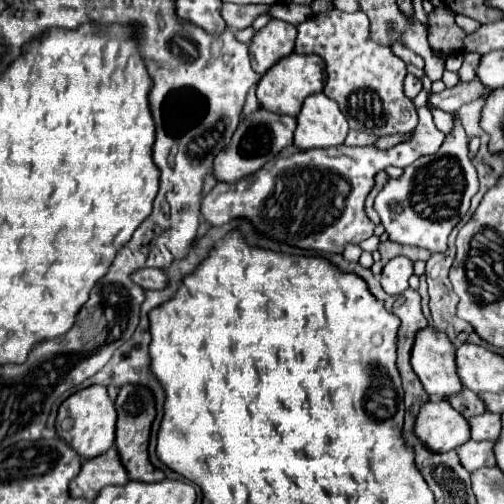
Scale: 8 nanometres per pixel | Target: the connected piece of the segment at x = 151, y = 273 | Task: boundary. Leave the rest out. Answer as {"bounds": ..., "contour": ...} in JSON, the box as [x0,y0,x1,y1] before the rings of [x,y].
{"bounds":[130,267,168,289],"contour":[[[156,267],[138,269],[138,271],[134,271],[130,277],[132,277],[134,283],[138,283],[138,285],[144,287],[144,289],[162,289],[162,287],[166,287],[166,283],[168,283],[168,279],[166,279],[166,275],[162,273],[162,269],[156,269]]]}

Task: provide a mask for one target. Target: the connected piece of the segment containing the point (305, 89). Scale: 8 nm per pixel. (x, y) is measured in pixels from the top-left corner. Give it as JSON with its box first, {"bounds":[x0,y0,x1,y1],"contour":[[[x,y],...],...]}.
{"bounds":[256,55,326,117],"contour":[[[288,55],[286,59],[278,61],[258,83],[256,87],[256,97],[260,105],[272,113],[278,115],[292,115],[296,117],[302,109],[302,103],[308,95],[322,93],[326,83],[326,65],[318,55]]]}

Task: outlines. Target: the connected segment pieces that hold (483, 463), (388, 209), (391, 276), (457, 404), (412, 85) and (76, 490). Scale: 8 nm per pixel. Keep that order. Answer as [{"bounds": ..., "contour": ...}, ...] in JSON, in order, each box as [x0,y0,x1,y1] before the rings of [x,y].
[{"bounds":[456,439,496,473],"contour":[[[470,439],[466,445],[456,449],[460,453],[460,463],[472,473],[480,467],[496,467],[494,443],[492,441],[474,441]]]},{"bounds":[374,115,478,253],"contour":[[[456,115],[454,127],[434,155],[420,157],[398,179],[388,179],[374,199],[374,209],[392,241],[400,245],[424,247],[432,253],[446,251],[446,239],[460,217],[468,211],[472,195],[478,191],[476,167],[470,159],[468,137]]]},{"bounds":[382,257,414,295],"contour":[[[394,257],[382,269],[382,289],[388,295],[400,295],[408,289],[408,279],[414,273],[414,263],[406,257]]]},{"bounds":[448,389,486,419],"contour":[[[462,389],[462,393],[450,397],[448,401],[450,401],[452,407],[454,407],[456,411],[460,411],[466,419],[470,419],[470,417],[474,417],[474,415],[486,413],[484,401],[482,401],[478,395],[474,395],[472,391],[468,391],[468,389]]]},{"bounds":[404,75,422,99],"contour":[[[406,75],[406,81],[404,81],[404,93],[414,99],[418,93],[422,91],[422,81],[416,79],[414,75]]]},{"bounds":[70,447,128,503],"contour":[[[110,447],[106,453],[82,463],[78,477],[74,477],[70,483],[70,497],[74,499],[80,497],[92,503],[102,487],[126,485],[126,483],[128,473],[118,457],[116,447]]]}]

